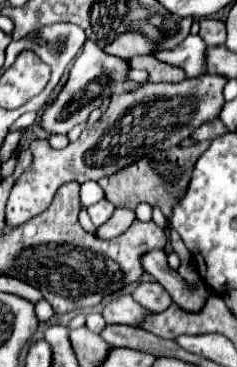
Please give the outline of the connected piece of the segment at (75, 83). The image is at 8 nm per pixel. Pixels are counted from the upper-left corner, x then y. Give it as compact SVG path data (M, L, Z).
M87 40L85 46L83 46L81 56L77 56L77 60L75 60L75 64L73 64L73 68L69 72L69 78L67 78L63 90L41 112L39 126L49 134L69 134L69 130L73 126L85 124L89 114L95 108L107 104L107 100L111 96L111 86L119 84L119 82L125 82L127 72L129 72L129 66L127 66L125 60L105 54L95 42Z

